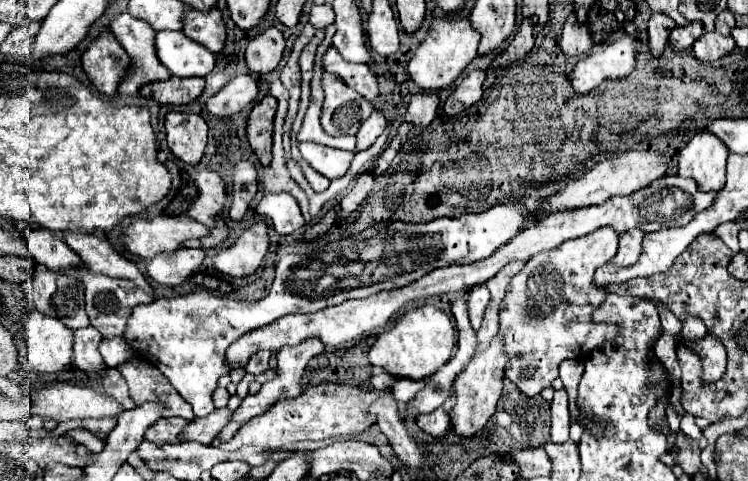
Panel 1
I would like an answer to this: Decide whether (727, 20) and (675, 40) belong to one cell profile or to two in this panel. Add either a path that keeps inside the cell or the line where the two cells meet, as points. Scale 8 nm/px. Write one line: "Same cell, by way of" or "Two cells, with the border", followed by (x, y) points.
Two cells, with the border (691, 51), (693, 43), (704, 33), (704, 30)

